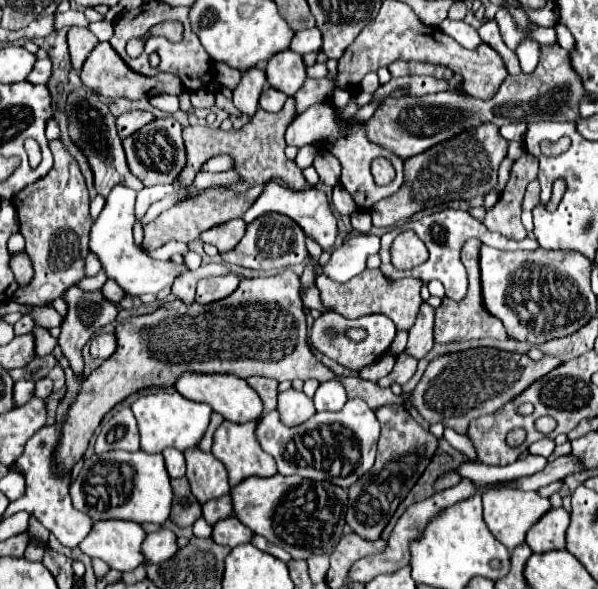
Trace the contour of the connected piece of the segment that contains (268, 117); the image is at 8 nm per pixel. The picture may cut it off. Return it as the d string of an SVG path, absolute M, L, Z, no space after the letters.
M290 97L284 103L284 109L278 111L278 113L268 113L264 109L258 109L256 115L238 131L234 131L234 129L232 131L222 131L222 129L216 129L216 127L202 127L202 125L192 127L192 125L188 125L184 129L184 143L186 143L186 149L188 149L188 165L184 167L184 173L180 173L182 187L188 187L194 181L196 173L200 171L200 167L210 157L214 157L218 153L228 153L228 155L234 157L236 171L242 175L242 183L230 187L236 193L240 193L248 187L254 187L254 185L264 185L272 177L284 179L290 187L308 189L310 185L306 183L306 179L302 175L302 169L284 155L284 147L286 147L284 133L286 133L286 127L288 127L292 117L294 117L294 99Z

